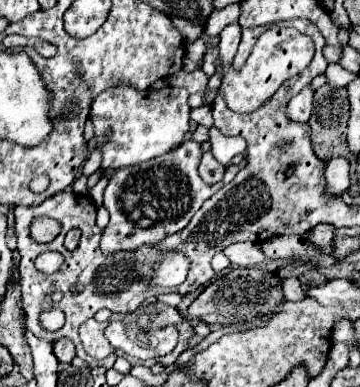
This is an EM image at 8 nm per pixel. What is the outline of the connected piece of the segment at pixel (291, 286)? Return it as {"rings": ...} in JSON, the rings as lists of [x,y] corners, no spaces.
{"rings":[[[296,277],[283,279],[282,288],[285,300],[300,301],[303,300],[303,297],[306,297],[306,293],[303,290],[299,279]]]}

